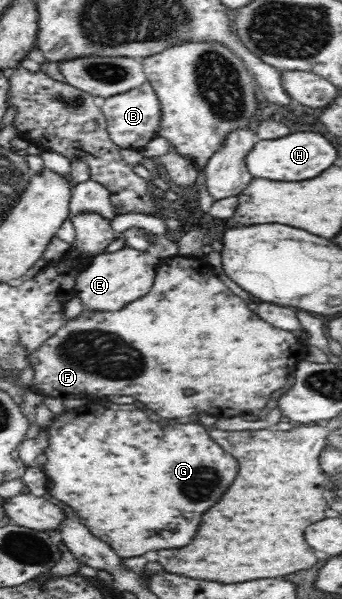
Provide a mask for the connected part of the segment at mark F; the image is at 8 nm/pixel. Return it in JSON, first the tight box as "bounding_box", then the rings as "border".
{"bounding_box":[28,256,309,418],"border":[[[177,256],[170,257],[170,260],[162,260],[150,292],[147,292],[146,296],[138,298],[136,302],[123,306],[120,312],[102,314],[86,309],[78,318],[66,321],[65,326],[60,328],[53,338],[50,338],[38,351],[28,356],[28,362],[32,363],[35,373],[32,387],[44,395],[62,398],[62,400],[66,400],[66,398],[90,399],[91,397],[106,396],[106,394],[132,396],[132,398],[144,402],[152,412],[158,412],[158,414],[164,412],[162,418],[182,418],[182,416],[200,414],[201,412],[212,414],[218,418],[241,416],[247,412],[264,414],[267,411],[268,402],[274,397],[272,394],[275,395],[285,387],[288,378],[295,372],[294,368],[309,353],[309,346],[304,344],[302,340],[298,340],[294,332],[278,330],[278,328],[270,326],[268,322],[262,322],[262,318],[258,314],[254,314],[240,296],[230,292],[220,278],[212,276],[210,272],[202,274],[196,268],[188,268],[186,264],[180,264],[180,262],[176,264]]]}

